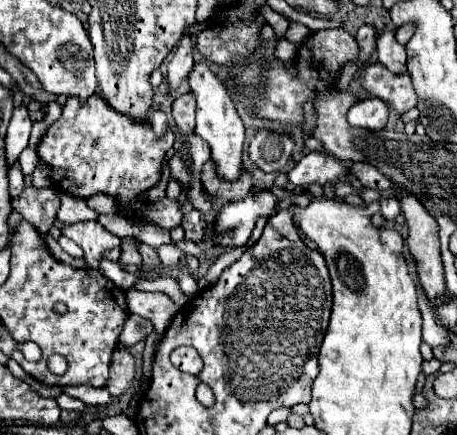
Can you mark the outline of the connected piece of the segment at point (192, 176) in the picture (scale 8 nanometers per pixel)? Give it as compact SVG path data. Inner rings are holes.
M196 133L190 135L176 135L174 141L174 157L170 159L168 167L172 169L172 177L178 177L180 183L190 185L188 197L196 209L200 209L204 215L212 213L212 203L206 201L202 195L202 181L200 181L200 169L210 159L210 145L202 141Z

